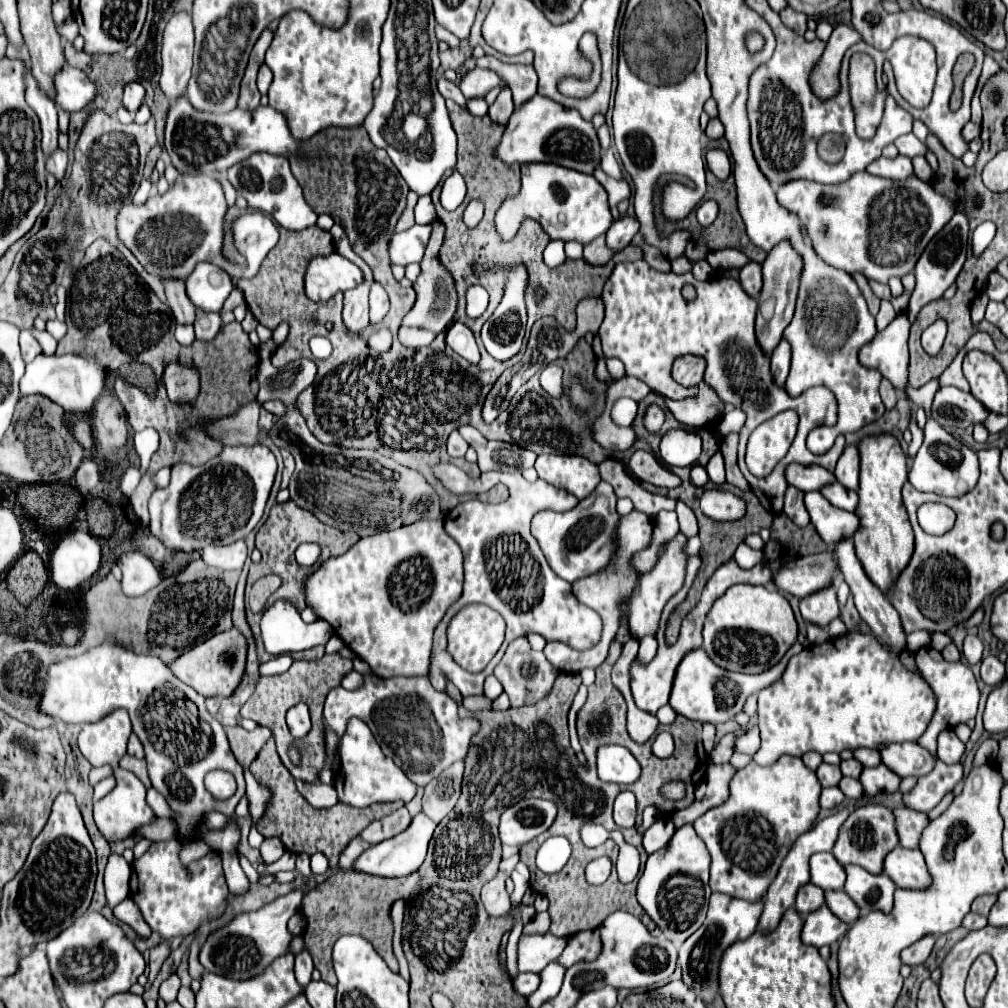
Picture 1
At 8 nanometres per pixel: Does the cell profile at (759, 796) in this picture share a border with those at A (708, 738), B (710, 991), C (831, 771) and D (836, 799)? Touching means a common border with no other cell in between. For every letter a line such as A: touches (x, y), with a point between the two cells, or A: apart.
A: apart
B: touches (736, 897)
C: touches (818, 778)
D: touches (819, 797)

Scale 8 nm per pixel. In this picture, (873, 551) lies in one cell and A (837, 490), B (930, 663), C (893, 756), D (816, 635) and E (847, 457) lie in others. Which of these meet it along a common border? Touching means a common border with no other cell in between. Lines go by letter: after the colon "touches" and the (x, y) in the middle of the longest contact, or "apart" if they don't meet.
A: touches (858, 501)
B: apart
C: apart
D: apart
E: touches (859, 466)

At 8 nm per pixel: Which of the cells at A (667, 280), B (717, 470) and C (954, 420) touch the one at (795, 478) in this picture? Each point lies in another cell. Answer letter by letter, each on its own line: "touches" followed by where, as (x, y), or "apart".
A: touches (803, 464)
B: apart
C: apart

